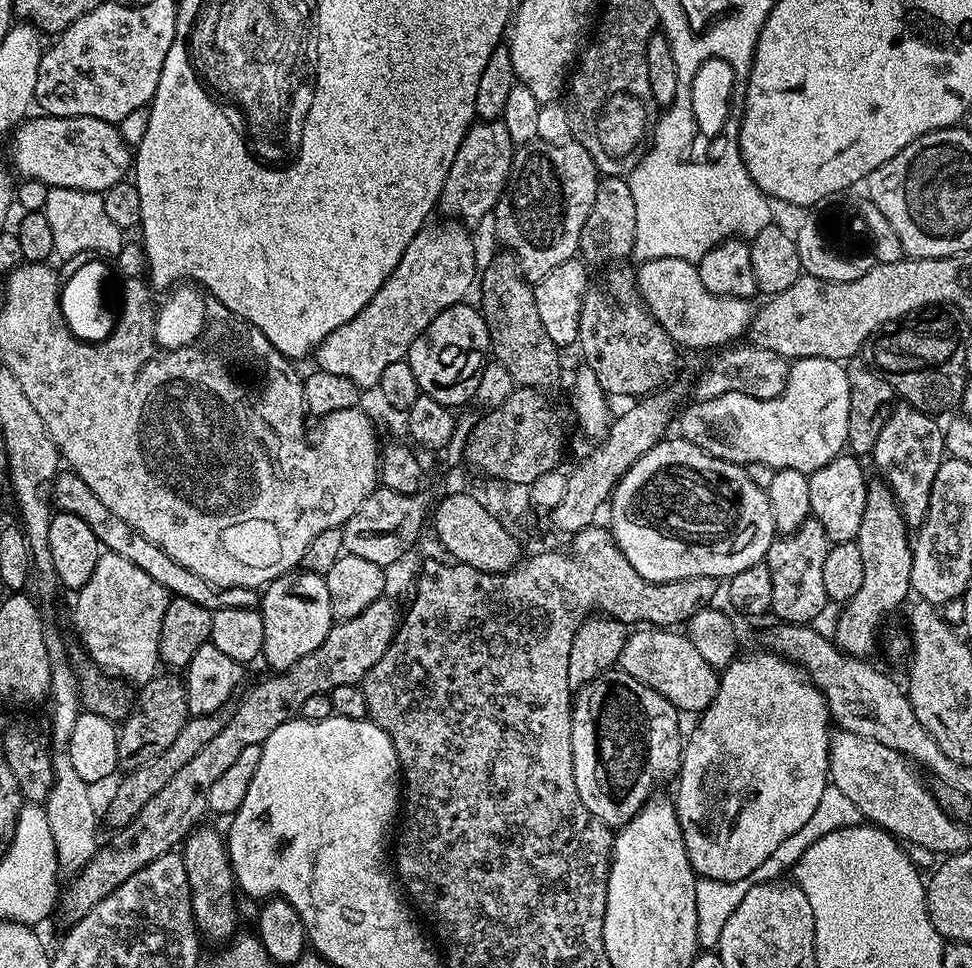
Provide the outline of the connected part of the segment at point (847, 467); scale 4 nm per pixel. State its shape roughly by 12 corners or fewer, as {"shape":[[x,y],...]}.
{"shape":[[841,454],[809,475],[811,519],[855,541],[869,477]]}

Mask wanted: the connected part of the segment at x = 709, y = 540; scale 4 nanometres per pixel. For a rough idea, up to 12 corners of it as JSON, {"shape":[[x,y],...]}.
{"shape":[[665,438],[617,482],[642,578],[730,578],[778,536],[747,467]]}

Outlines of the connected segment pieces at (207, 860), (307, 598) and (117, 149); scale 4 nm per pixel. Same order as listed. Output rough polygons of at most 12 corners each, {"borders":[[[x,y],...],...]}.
{"borders":[[[197,826],[182,855],[203,939],[237,935],[223,835]],[[318,572],[263,589],[262,660],[273,673],[326,642],[334,623]],[[98,118],[25,119],[17,177],[103,194],[134,156]]]}

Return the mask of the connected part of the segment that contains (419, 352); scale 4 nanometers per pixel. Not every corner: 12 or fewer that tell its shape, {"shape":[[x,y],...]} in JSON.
{"shape":[[442,310],[406,361],[447,408],[475,397],[490,345],[484,317]]}

